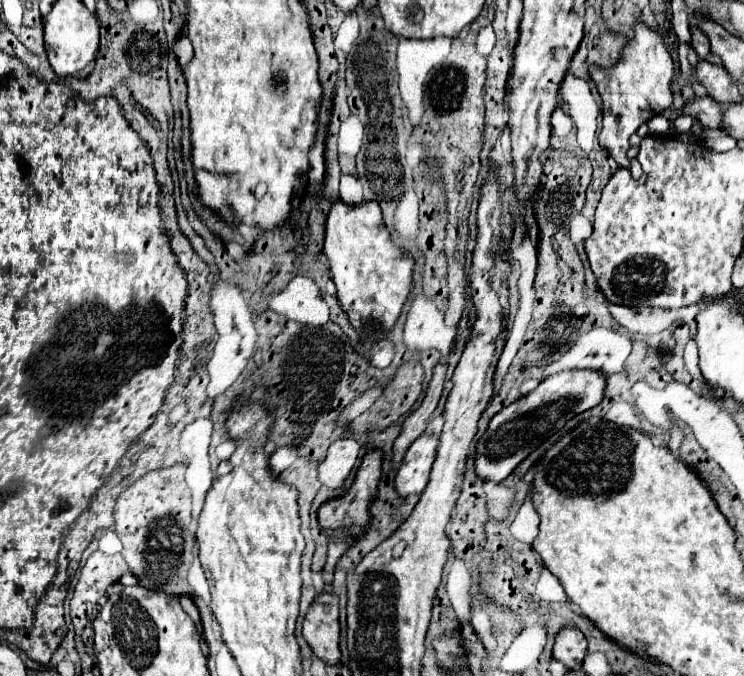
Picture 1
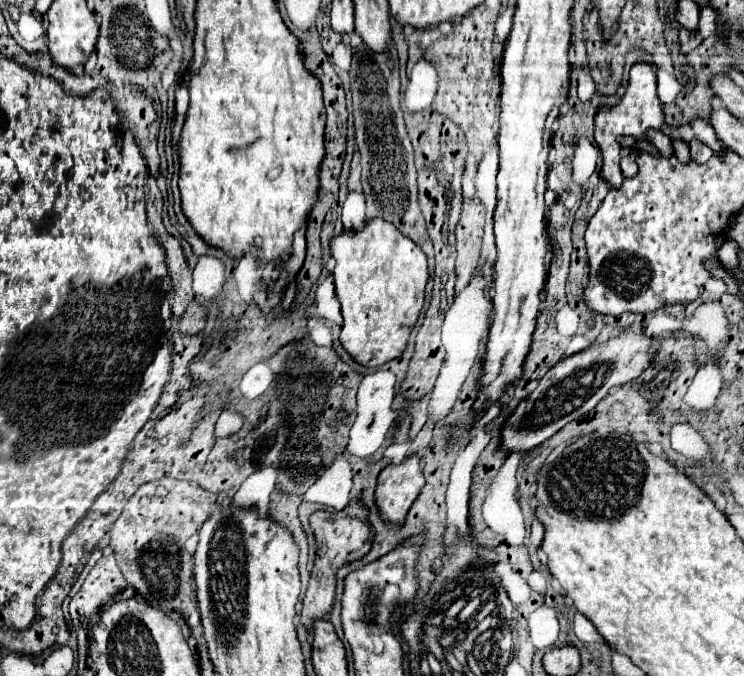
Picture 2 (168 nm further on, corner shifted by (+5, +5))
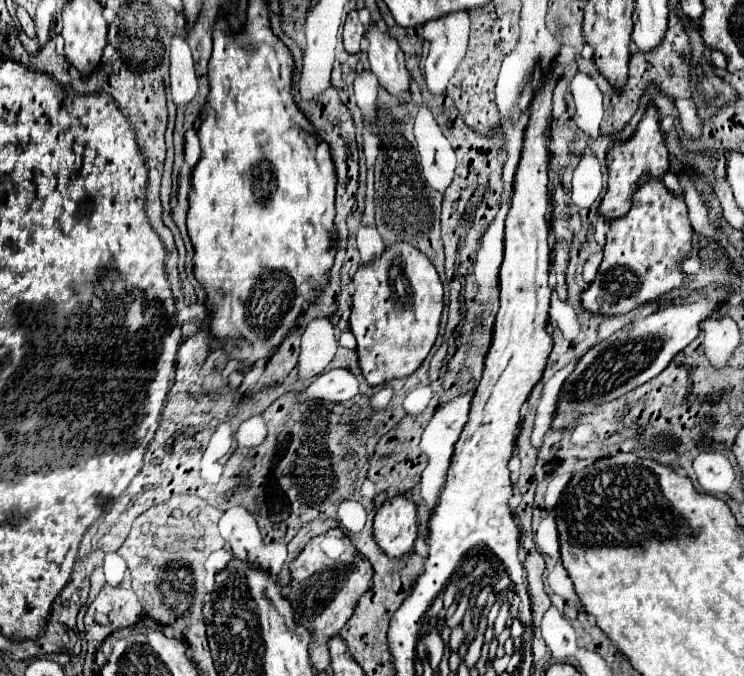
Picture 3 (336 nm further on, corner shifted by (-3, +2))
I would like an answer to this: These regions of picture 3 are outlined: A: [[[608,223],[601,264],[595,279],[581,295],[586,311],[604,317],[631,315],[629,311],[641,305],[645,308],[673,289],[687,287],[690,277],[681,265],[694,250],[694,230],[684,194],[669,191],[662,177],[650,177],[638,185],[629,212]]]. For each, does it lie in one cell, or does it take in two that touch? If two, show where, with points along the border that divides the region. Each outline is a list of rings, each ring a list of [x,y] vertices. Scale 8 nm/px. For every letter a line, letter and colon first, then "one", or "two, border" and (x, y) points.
A: one

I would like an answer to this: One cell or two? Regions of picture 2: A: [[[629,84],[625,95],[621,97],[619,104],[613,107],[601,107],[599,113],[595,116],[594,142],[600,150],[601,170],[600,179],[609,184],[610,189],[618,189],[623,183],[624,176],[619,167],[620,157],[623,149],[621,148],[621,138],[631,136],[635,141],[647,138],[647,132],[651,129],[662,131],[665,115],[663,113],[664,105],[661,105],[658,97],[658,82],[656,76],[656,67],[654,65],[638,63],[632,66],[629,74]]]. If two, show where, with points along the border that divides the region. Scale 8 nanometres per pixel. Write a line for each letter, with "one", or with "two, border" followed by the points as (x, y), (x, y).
A: one

